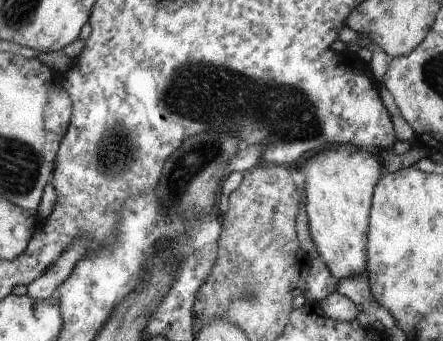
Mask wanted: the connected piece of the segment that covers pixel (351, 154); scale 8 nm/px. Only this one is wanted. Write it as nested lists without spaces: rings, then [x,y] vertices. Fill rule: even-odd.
[[[340,145],[308,155],[300,168],[305,176],[304,205],[310,235],[320,258],[339,280],[368,271],[366,246],[372,198],[385,172],[376,155],[351,145]]]

